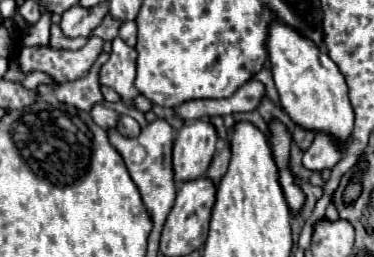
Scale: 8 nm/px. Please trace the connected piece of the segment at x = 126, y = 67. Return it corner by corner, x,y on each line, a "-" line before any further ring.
115,37
113,49
109,53
109,61
101,67
101,75
99,75
99,81
111,87
121,97
121,103
129,109
135,107
133,99
139,95
139,91
133,85
135,59
137,59
137,51
129,47
123,39

